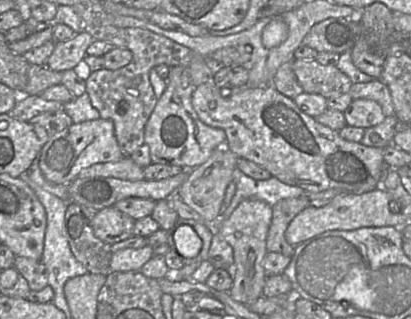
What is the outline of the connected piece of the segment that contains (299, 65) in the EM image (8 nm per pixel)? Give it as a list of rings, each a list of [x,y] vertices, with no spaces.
[[[315,59],[293,60],[293,71],[303,92],[320,94],[326,99],[348,93],[353,84],[350,78],[335,65],[322,65]]]

